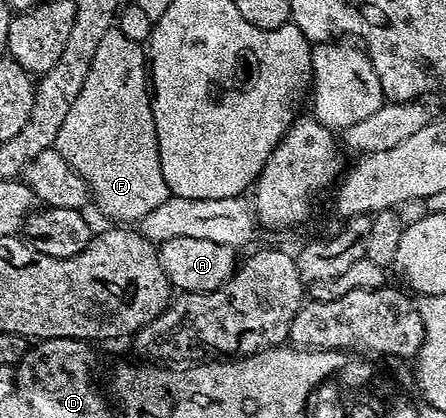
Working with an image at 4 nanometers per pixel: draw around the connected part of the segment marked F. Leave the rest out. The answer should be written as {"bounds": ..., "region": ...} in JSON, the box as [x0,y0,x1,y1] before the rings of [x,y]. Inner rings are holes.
{"bounds":[55,28,170,224],"region":[[[120,28],[109,30],[99,48],[95,48],[95,58],[91,60],[90,71],[83,80],[83,88],[71,110],[59,127],[55,149],[79,176],[89,185],[92,205],[98,206],[113,224],[137,224],[147,212],[155,212],[159,204],[170,198],[167,180],[163,180],[163,168],[159,164],[159,144],[155,136],[155,120],[151,101],[151,78],[147,73],[147,50],[142,43],[127,40]]]}

